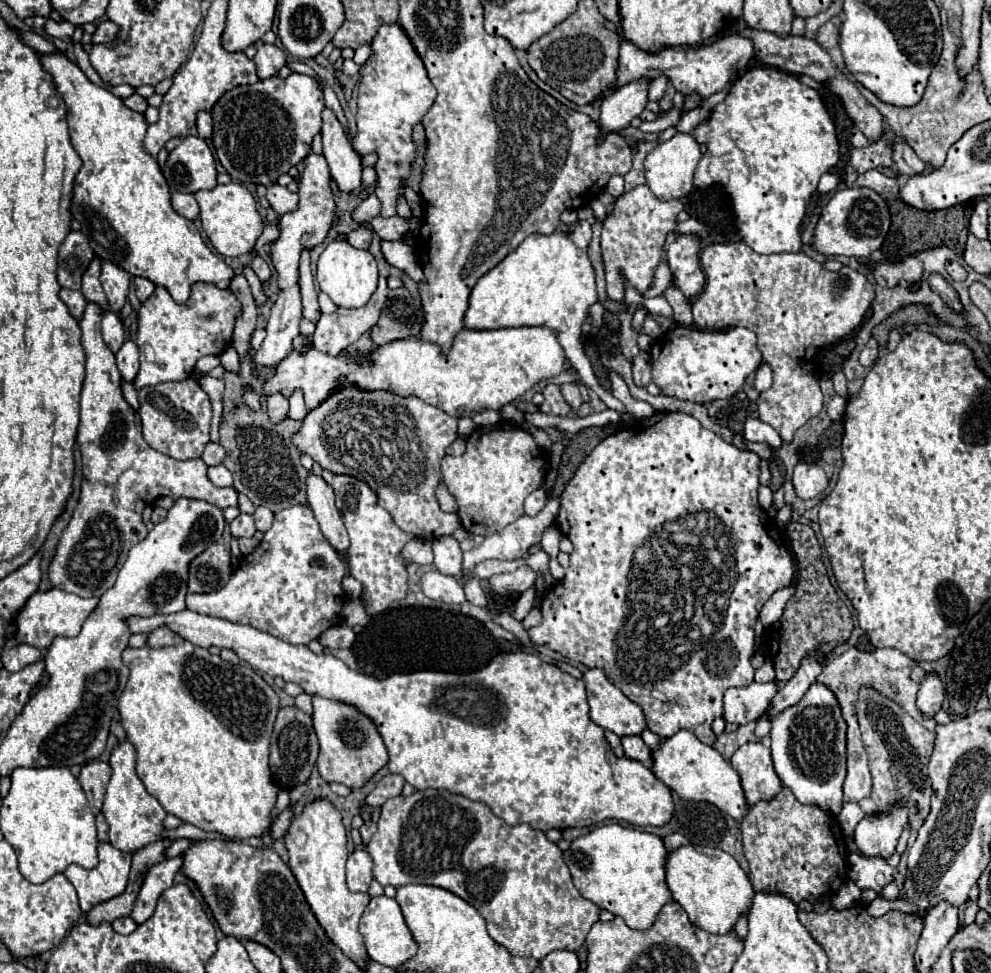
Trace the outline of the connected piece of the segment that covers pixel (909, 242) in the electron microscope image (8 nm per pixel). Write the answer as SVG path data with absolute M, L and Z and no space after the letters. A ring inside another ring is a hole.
M896 197L888 201L888 207L894 221L892 221L886 243L882 245L886 259L902 261L904 257L912 253L920 253L938 245L950 245L950 249L954 249L958 255L964 253L964 245L968 237L968 219L974 211L974 201L966 201L966 203L954 205L950 209L940 209L940 211L920 211L904 203L900 197ZM904 219L922 219L922 221L904 221Z

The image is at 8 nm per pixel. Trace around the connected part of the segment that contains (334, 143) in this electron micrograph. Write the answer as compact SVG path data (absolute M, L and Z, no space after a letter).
M324 107L322 111L320 135L324 145L324 157L328 161L332 177L338 181L338 187L342 191L358 189L362 175L360 157L354 153L350 137L344 133L344 127L340 125L336 113L330 107Z

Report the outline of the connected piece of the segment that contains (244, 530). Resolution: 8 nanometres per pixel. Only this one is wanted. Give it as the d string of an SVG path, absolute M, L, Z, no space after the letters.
M240 513L232 523L230 523L230 531L234 537L252 537L256 533L256 527L254 527L254 519L252 515L246 515L246 513Z

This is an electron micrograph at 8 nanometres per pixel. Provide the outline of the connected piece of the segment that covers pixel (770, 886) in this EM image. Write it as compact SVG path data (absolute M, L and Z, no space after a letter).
M788 787L770 801L758 801L742 819L741 833L756 891L778 891L794 903L802 899L814 903L820 895L836 893L846 877L846 841L836 819L816 805L802 805Z

